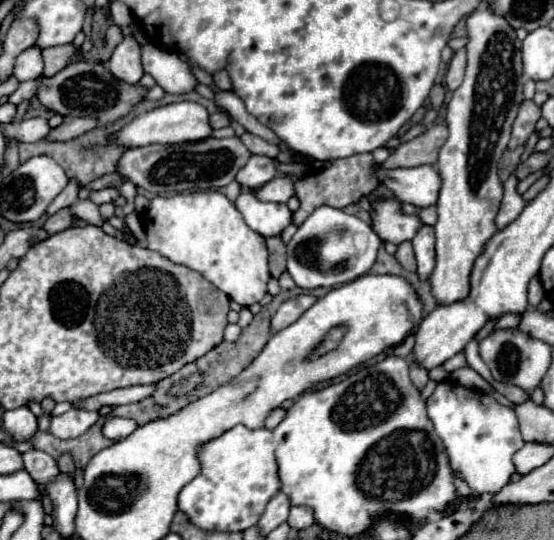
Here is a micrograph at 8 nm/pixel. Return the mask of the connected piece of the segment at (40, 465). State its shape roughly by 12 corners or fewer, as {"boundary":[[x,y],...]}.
{"boundary":[[41,450],[25,452],[25,470],[35,482],[51,482],[57,462]]}

